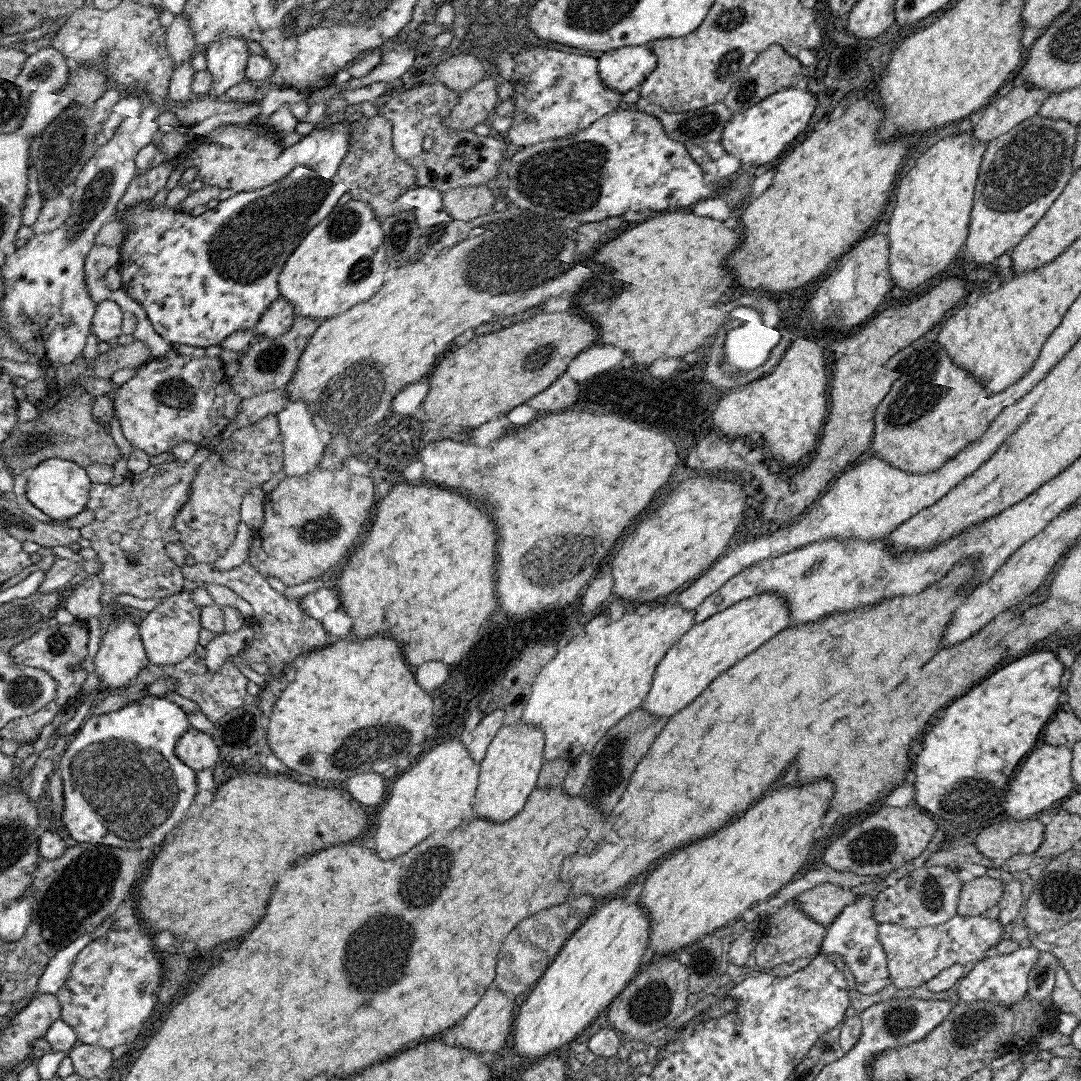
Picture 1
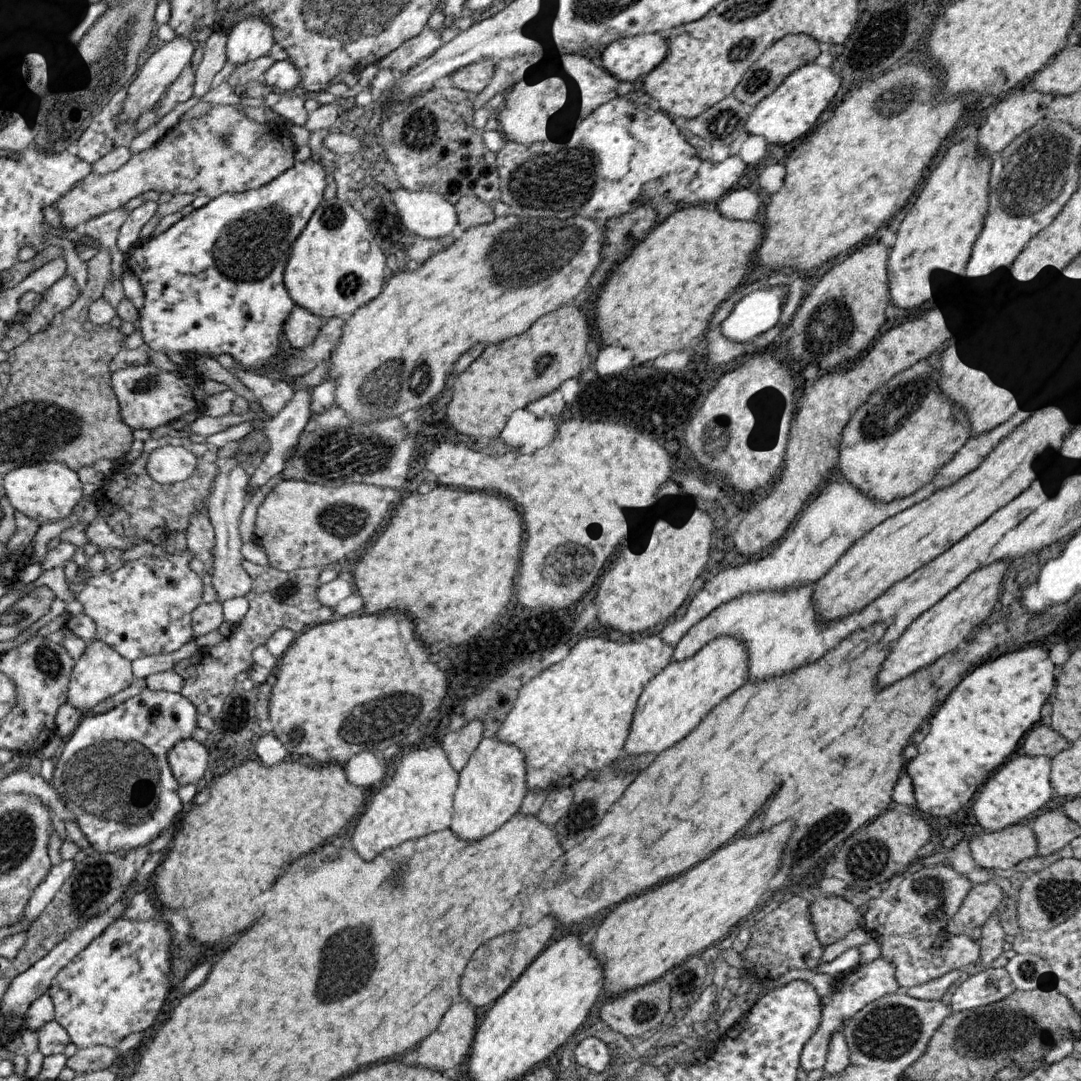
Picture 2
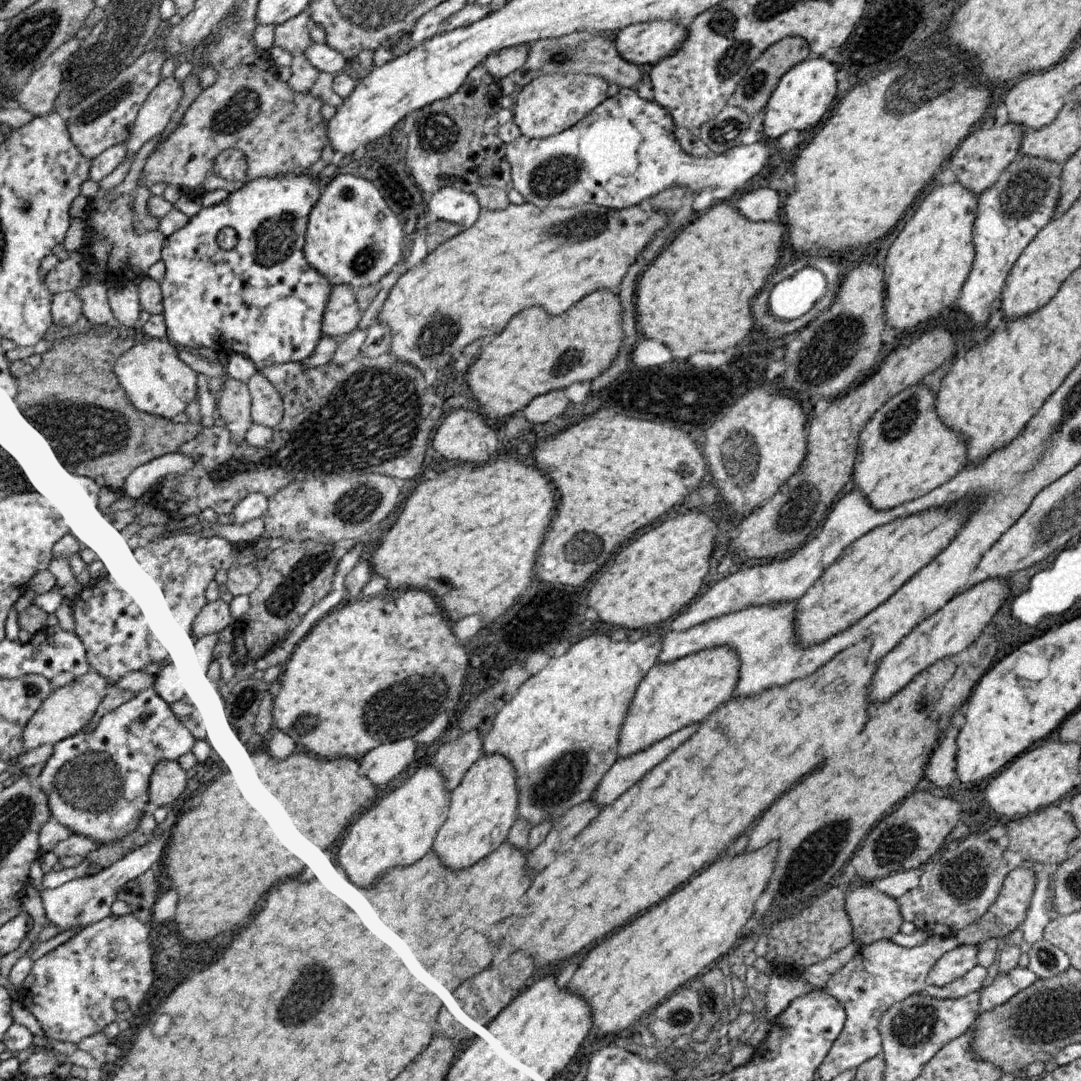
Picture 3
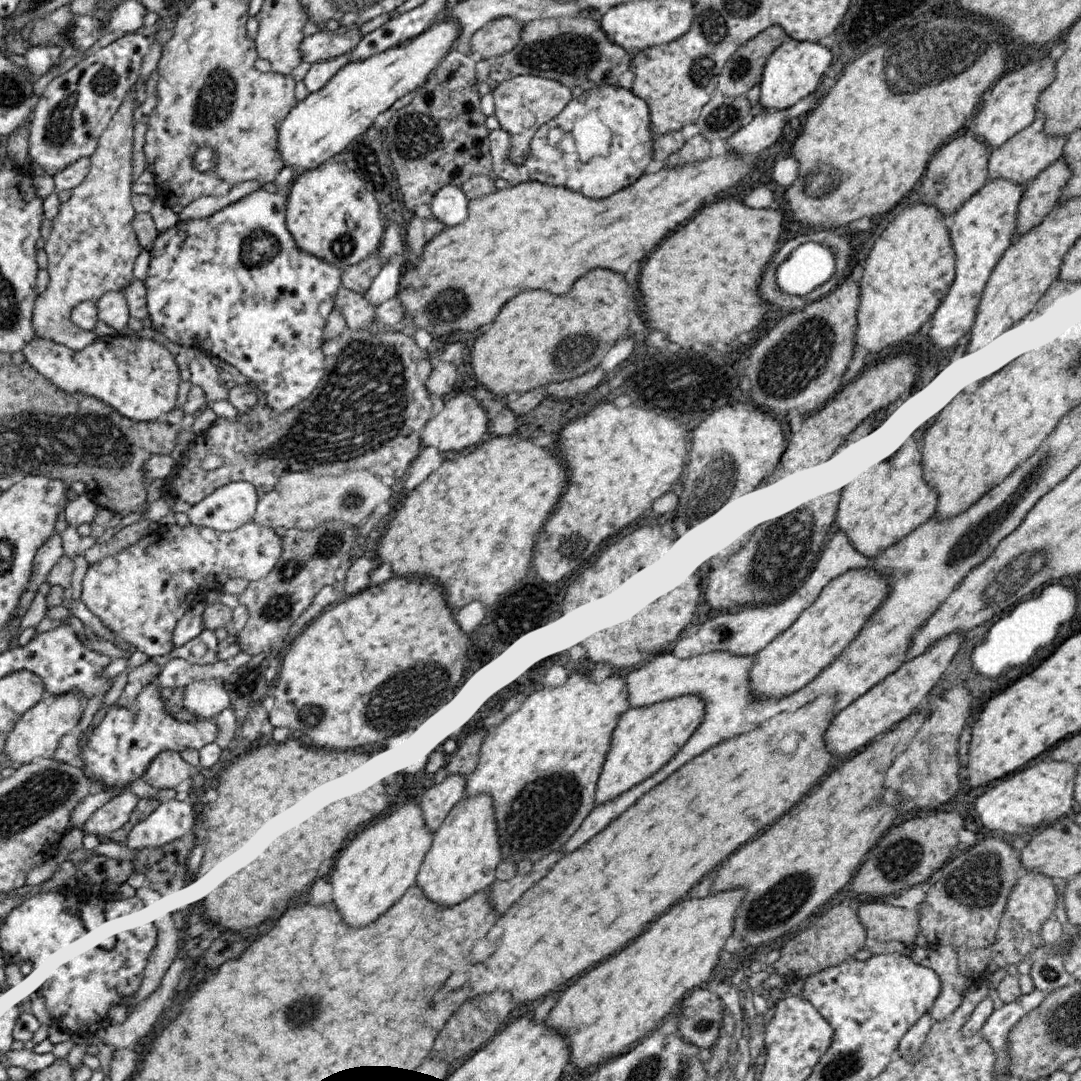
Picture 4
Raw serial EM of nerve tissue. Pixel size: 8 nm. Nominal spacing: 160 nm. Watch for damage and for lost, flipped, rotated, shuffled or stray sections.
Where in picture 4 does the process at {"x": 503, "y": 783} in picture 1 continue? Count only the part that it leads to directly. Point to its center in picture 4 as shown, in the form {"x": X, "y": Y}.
{"x": 464, "y": 854}

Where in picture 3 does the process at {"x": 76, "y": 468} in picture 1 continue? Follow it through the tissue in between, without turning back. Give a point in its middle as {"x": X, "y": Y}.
{"x": 26, "y": 525}

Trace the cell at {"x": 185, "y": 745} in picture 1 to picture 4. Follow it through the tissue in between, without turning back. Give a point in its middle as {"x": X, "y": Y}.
{"x": 168, "y": 770}

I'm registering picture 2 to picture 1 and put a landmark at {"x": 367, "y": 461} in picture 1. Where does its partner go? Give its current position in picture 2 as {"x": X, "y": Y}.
{"x": 381, "y": 468}

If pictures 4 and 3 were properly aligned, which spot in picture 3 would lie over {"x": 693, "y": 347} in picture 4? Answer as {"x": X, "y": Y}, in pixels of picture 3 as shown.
{"x": 708, "y": 356}

